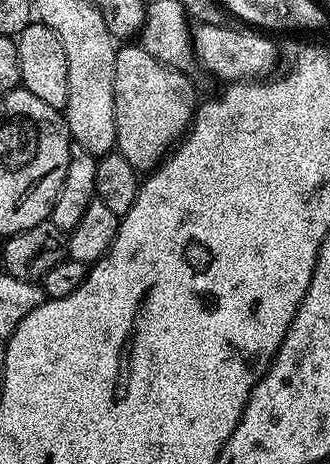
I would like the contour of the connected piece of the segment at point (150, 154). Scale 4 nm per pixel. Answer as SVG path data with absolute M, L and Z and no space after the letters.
M139 46L133 48L121 47L116 54L114 62L114 118L116 119L116 147L115 151L122 154L122 158L126 158L126 162L130 162L130 166L134 166L137 170L151 170L169 155L170 149L187 133L193 119L194 109L197 107L198 100L195 100L196 88L188 81L189 77L183 72L177 72L175 68L168 68L162 62L158 62L150 54L146 54L146 50Z

